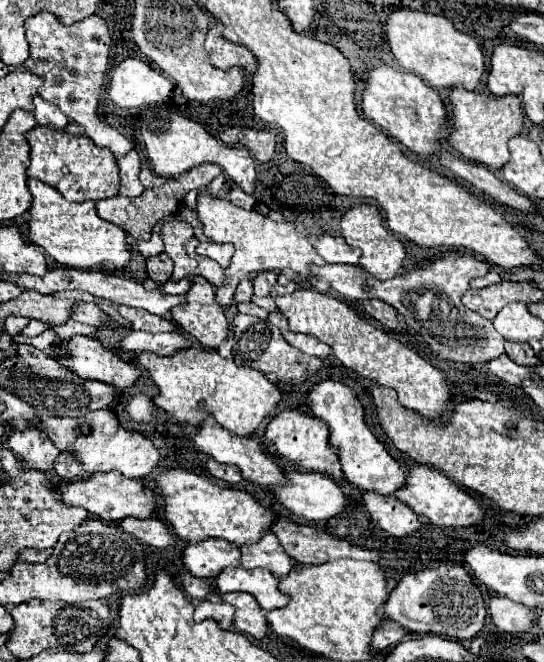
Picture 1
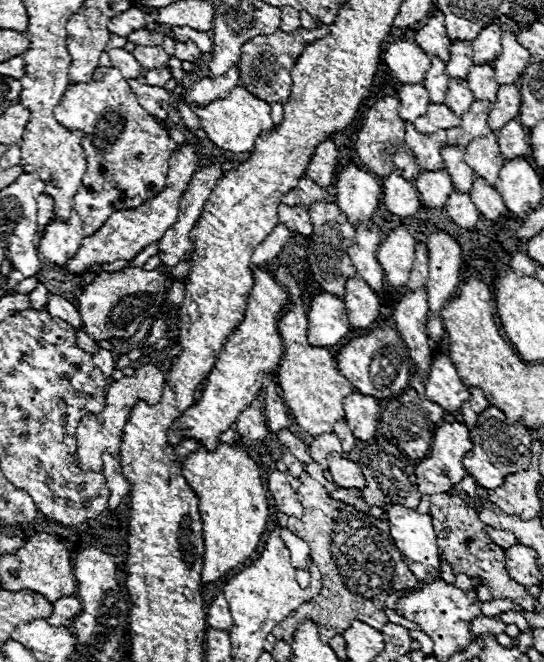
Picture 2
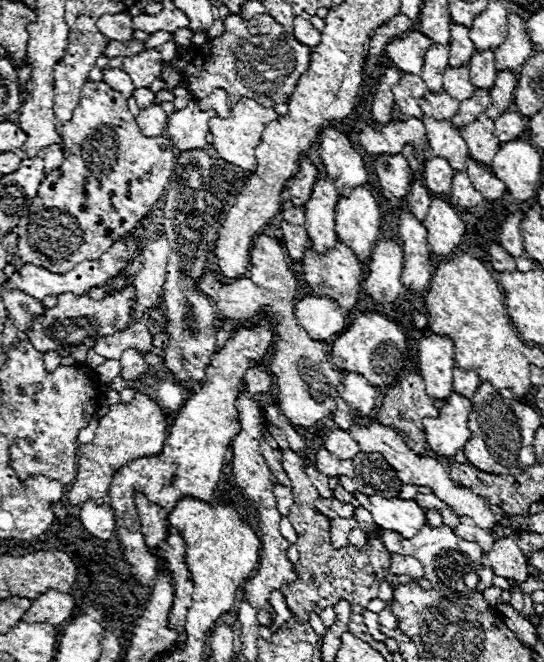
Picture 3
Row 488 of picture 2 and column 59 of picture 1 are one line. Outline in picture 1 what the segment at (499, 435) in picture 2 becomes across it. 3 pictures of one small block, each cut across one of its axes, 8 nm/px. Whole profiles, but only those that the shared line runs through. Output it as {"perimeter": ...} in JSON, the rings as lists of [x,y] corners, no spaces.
{"perimeter":[[[120,472],[112,474],[92,474],[88,482],[66,482],[58,488],[64,502],[70,506],[84,506],[90,514],[106,522],[120,522],[128,516],[132,518],[152,518],[156,512],[156,492],[146,488],[142,480],[126,478]]]}

